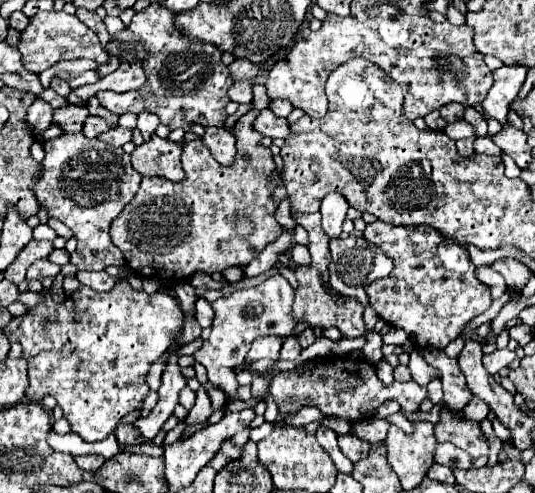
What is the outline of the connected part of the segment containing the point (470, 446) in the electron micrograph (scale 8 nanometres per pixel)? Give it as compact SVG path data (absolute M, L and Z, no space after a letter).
M441 407L439 421L435 423L435 437L441 443L445 443L445 441L455 443L463 451L467 451L473 459L489 453L489 441L483 435L481 423L457 417L447 407Z

